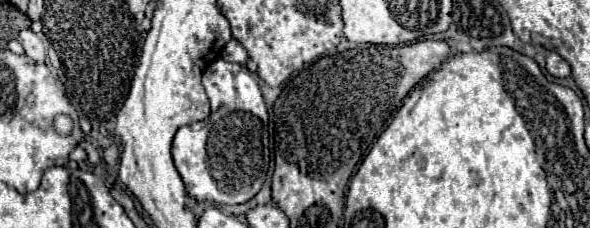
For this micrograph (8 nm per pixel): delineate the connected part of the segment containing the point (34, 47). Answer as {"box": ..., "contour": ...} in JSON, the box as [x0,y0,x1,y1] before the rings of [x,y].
{"box":[17,29,45,63],"contour":[[[25,29],[19,33],[19,39],[17,39],[23,49],[25,49],[25,55],[29,55],[33,61],[37,63],[45,63],[45,43],[31,31],[31,29]]]}

